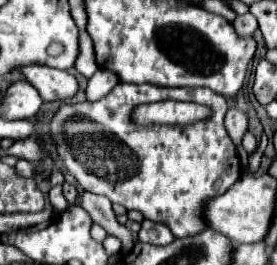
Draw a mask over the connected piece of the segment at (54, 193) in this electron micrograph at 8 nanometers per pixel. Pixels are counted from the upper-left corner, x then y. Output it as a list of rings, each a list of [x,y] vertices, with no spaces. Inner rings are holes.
[[[59,184],[59,186],[53,186],[51,188],[51,192],[49,192],[49,198],[51,198],[51,204],[53,204],[53,208],[55,210],[59,210],[59,212],[63,212],[65,208],[67,208],[67,202],[65,202],[65,196],[63,196],[63,186]]]

